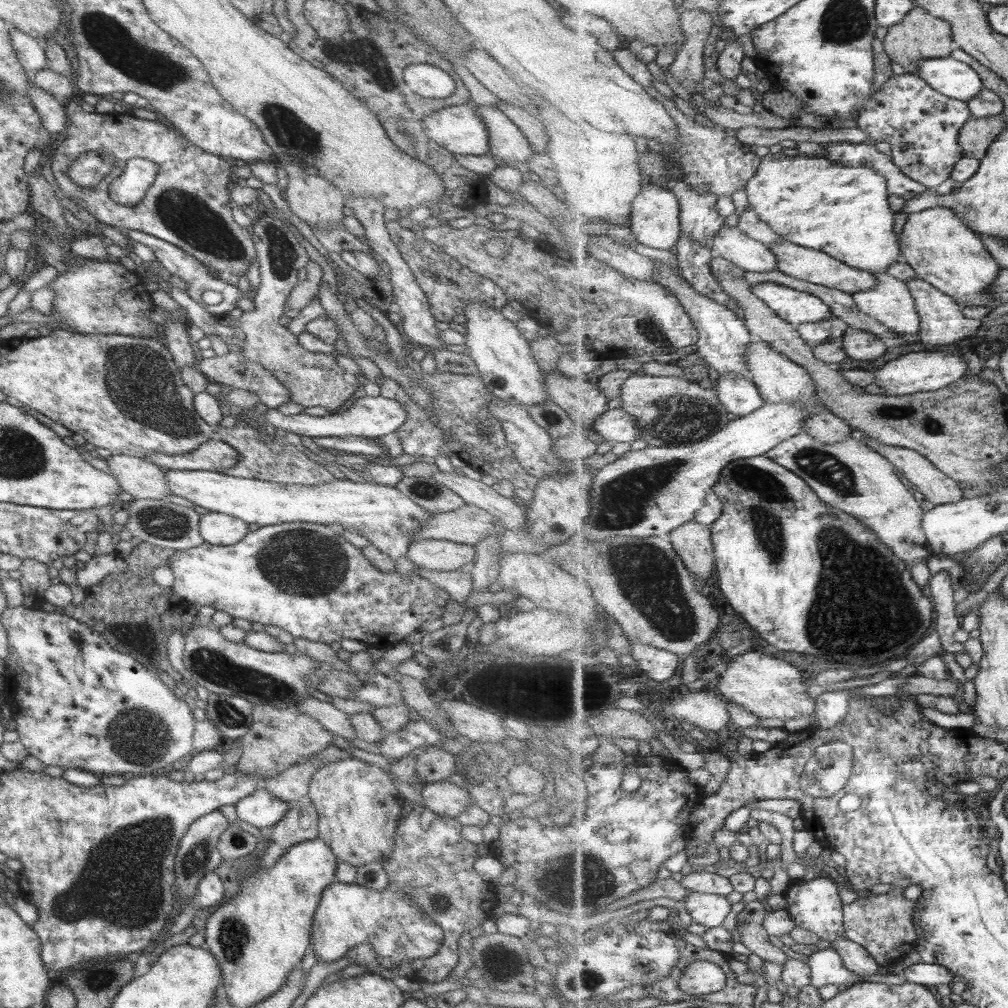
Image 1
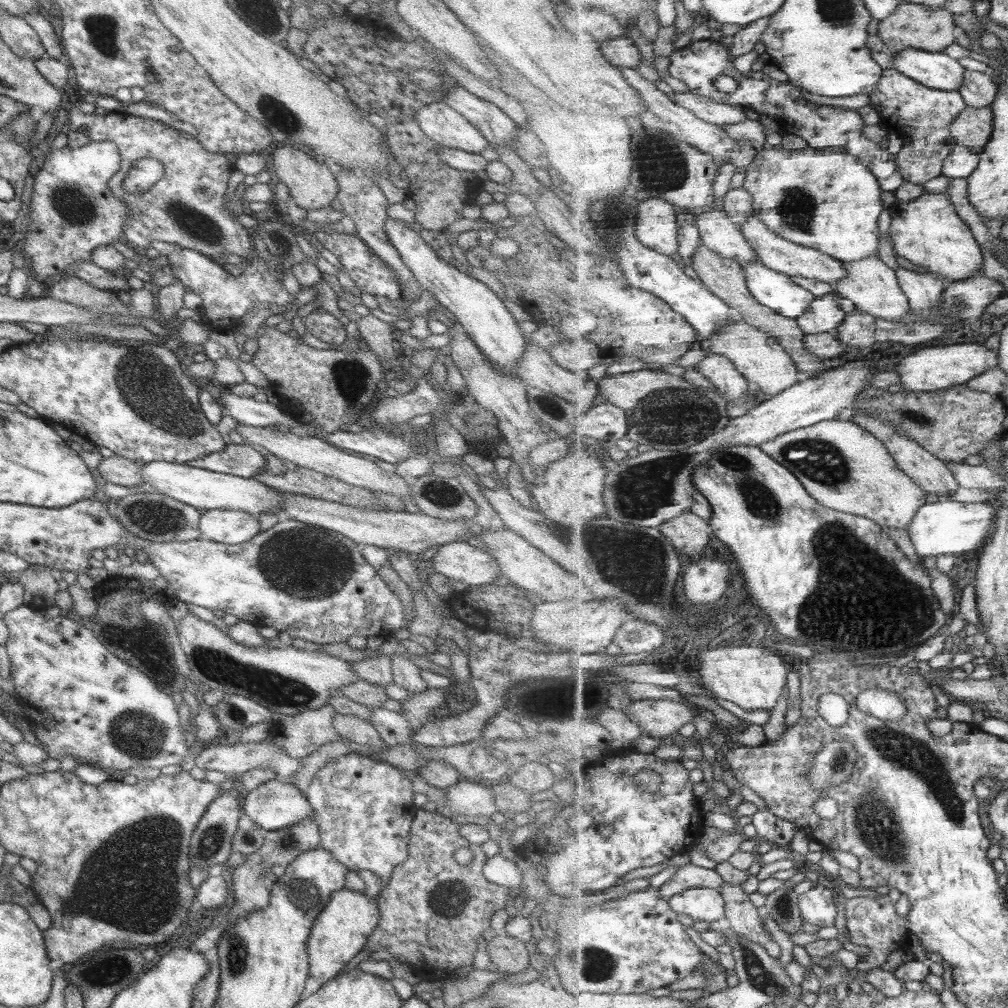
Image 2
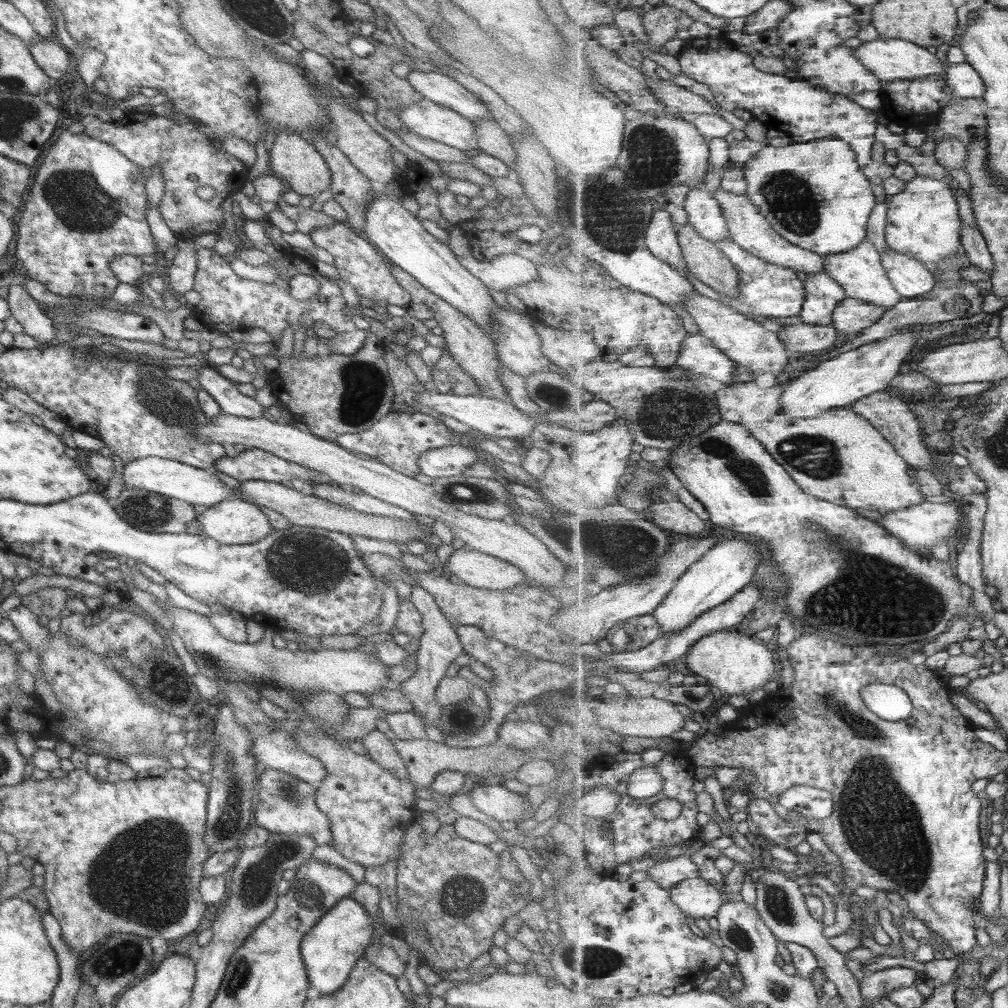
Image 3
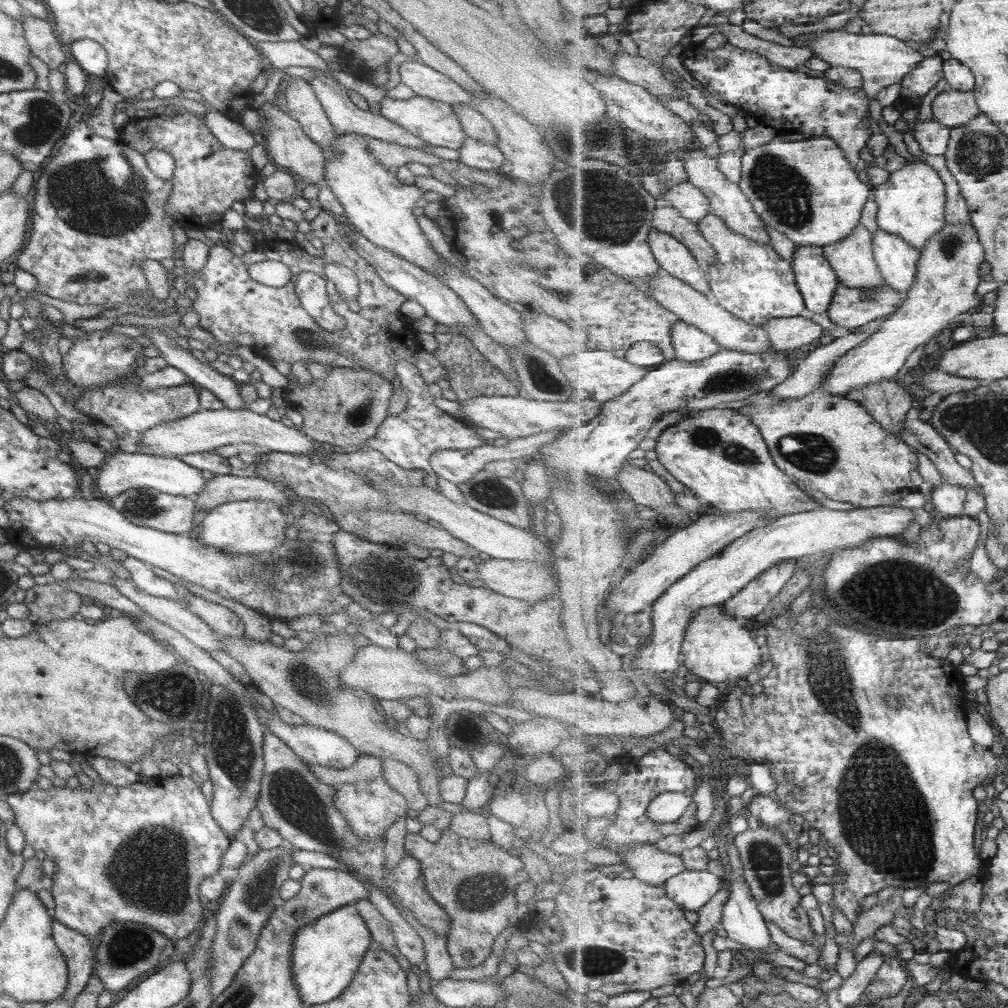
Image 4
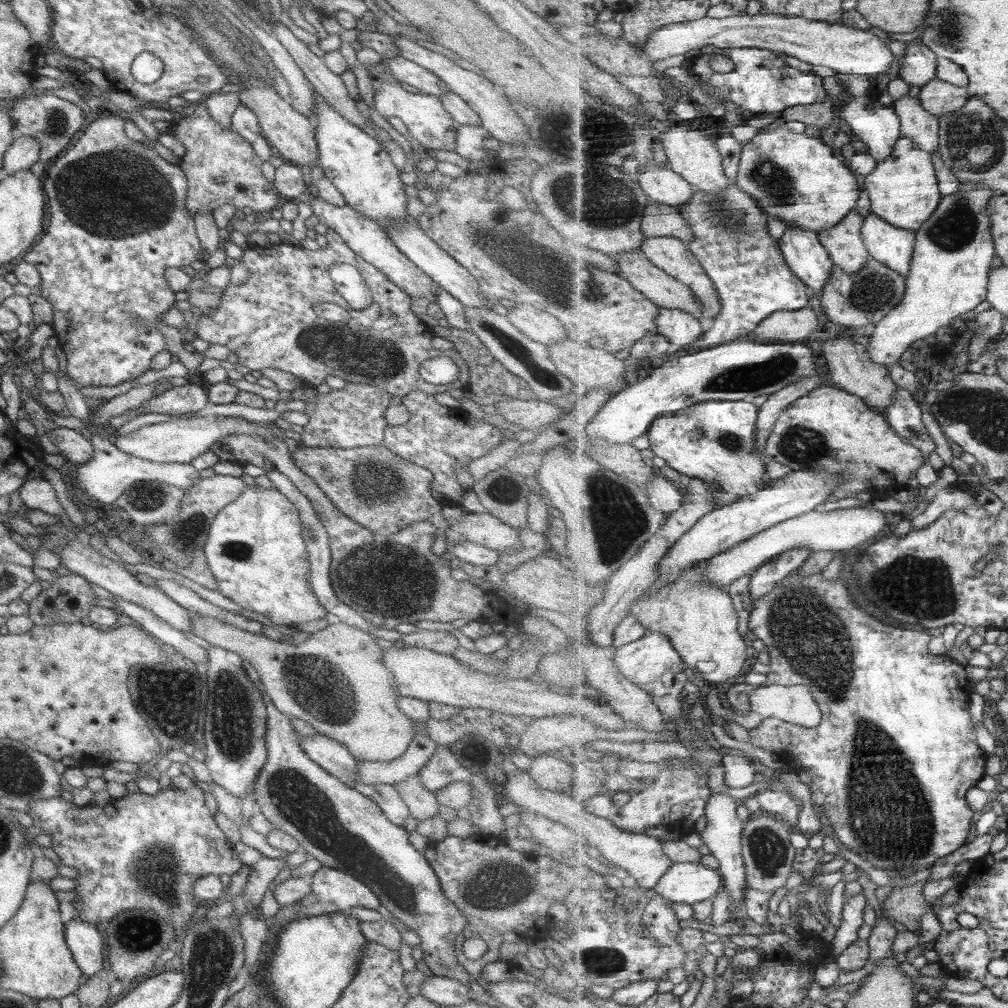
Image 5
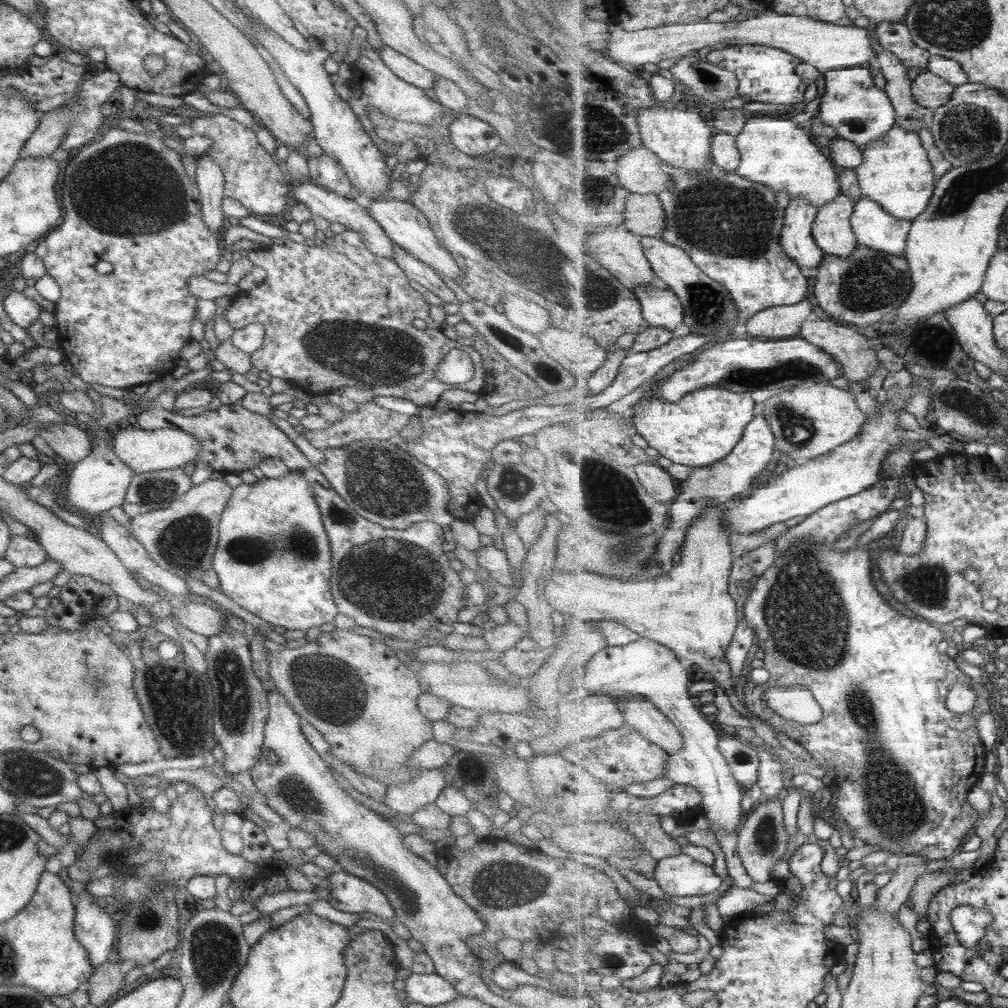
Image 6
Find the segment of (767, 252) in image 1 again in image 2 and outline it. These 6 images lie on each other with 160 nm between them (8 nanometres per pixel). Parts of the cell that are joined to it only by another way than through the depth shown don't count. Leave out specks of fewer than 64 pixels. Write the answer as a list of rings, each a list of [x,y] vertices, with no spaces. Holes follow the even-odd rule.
[[[709,209],[696,216],[702,243],[725,258],[735,259],[744,266],[748,262],[759,262],[756,250],[743,236],[740,225],[735,224],[729,213]]]

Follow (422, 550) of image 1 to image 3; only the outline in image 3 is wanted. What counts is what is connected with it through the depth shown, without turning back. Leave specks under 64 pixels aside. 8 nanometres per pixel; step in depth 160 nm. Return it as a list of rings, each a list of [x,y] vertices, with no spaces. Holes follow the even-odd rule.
[[[456,544],[447,567],[460,583],[489,591],[508,590],[523,583],[524,574],[508,562]]]

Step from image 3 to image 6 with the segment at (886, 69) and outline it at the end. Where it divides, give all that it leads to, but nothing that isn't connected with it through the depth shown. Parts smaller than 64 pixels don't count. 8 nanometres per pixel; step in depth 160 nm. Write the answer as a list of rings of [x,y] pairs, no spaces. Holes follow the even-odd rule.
[[[773,10],[749,19],[739,17],[723,23],[705,20],[691,24],[669,24],[633,32],[612,20],[609,22],[609,30],[612,37],[608,40],[606,56],[626,68],[637,70],[651,62],[659,64],[667,58],[687,57],[693,50],[701,50],[705,46],[719,43],[727,43],[728,46],[774,46],[802,58],[805,63],[818,68],[822,73],[842,68],[867,67],[870,60],[877,57],[869,38],[869,30],[865,27],[841,26],[817,18],[779,14]]]

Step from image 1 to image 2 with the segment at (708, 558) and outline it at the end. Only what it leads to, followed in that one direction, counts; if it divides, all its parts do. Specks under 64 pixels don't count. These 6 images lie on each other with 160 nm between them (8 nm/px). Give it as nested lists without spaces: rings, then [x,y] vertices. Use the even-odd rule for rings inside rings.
[[[691,511],[664,522],[659,529],[672,540],[673,546],[687,561],[698,559],[698,556],[691,554],[703,552],[711,540],[711,534],[714,534],[710,521]]]

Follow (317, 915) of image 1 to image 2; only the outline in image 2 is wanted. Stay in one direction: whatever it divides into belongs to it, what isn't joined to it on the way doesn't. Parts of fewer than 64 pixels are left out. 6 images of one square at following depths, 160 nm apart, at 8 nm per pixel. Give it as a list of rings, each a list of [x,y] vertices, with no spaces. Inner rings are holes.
[[[345,888],[336,890],[331,893],[327,904],[323,907],[323,911],[315,918],[306,940],[306,959],[308,962],[308,973],[304,982],[302,998],[313,994],[321,988],[322,984],[333,980],[343,967],[347,964],[350,958],[355,956],[357,952],[362,950],[366,938],[371,935],[379,920],[379,912],[377,905],[373,899],[369,899],[363,893],[358,891],[347,890]]]

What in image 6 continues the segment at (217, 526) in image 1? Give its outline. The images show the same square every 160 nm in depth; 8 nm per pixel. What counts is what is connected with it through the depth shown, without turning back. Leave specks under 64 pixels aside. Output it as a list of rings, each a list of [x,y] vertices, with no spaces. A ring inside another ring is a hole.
[[[289,472],[279,478],[263,477],[254,483],[241,483],[232,489],[220,514],[218,541],[211,564],[219,581],[218,591],[243,610],[273,626],[306,631],[308,628],[332,623],[338,613],[329,592],[331,553],[321,513],[310,484],[297,473]]]

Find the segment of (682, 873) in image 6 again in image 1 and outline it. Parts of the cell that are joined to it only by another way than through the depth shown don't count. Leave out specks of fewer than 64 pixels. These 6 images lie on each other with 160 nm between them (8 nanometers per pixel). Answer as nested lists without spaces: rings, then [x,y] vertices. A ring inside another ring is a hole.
[[[693,891],[680,905],[683,905],[690,914],[693,923],[707,929],[722,926],[723,920],[727,920],[727,916],[733,912],[731,910],[733,904],[726,896],[701,891]]]

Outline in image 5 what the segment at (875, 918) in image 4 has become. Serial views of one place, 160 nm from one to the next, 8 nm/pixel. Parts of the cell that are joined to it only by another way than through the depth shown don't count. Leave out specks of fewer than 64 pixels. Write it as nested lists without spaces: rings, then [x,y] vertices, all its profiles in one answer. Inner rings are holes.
[[[917,881],[912,885],[895,887],[888,895],[882,910],[884,914],[892,916],[893,920],[901,923],[908,931],[921,928],[921,916],[927,913],[927,902],[923,894],[924,881]]]

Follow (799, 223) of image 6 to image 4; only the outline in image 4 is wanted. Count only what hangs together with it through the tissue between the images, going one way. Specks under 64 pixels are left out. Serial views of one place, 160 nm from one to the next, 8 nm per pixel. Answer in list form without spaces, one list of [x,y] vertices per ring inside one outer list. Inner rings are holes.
[[[796,246],[792,266],[810,313],[827,313],[841,284],[820,246]]]

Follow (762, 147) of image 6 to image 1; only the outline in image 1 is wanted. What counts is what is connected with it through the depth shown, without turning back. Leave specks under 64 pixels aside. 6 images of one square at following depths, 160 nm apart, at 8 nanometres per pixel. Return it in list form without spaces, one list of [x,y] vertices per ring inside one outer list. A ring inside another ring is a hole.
[[[768,153],[762,157],[761,164],[759,165],[758,172],[747,183],[746,191],[748,199],[750,200],[750,206],[755,209],[764,220],[776,230],[777,234],[780,234],[785,240],[794,242],[799,246],[804,246],[813,250],[820,250],[830,254],[833,258],[842,259],[849,266],[858,267],[859,270],[867,270],[872,273],[877,271],[886,271],[891,264],[904,260],[902,256],[901,243],[897,243],[897,237],[899,240],[899,234],[893,232],[895,228],[895,212],[891,210],[889,206],[890,190],[888,189],[887,179],[879,174],[878,171],[869,167],[852,167],[845,166],[843,163],[832,161],[830,158],[823,157],[810,157],[803,153],[798,153],[794,156],[787,156],[782,153]]]

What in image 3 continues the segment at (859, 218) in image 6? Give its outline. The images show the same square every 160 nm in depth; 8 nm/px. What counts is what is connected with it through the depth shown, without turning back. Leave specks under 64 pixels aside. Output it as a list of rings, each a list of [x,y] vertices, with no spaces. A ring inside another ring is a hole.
[[[891,248],[882,253],[882,263],[895,289],[904,299],[921,298],[936,284],[936,275],[926,263]]]

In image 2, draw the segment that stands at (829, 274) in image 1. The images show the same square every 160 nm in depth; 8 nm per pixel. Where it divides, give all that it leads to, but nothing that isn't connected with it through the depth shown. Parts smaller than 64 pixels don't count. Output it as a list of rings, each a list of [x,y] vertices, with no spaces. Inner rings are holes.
[[[756,214],[751,215],[740,225],[740,228],[743,231],[743,236],[756,250],[759,260],[773,270],[789,276],[802,276],[803,278],[811,278],[811,280],[819,280],[819,282],[827,282],[831,286],[834,286],[837,281],[841,281],[847,276],[847,269],[843,261],[833,258],[830,254],[825,254],[814,247],[801,246],[799,243],[791,242],[779,236]]]

